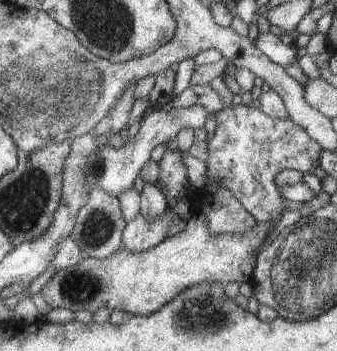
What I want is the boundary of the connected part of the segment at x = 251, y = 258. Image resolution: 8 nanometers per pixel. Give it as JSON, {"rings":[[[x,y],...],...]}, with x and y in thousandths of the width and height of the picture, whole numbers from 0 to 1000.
{"rings":[[[593,613],[573,615],[555,630],[552,650],[528,670],[501,672],[475,698],[463,698],[454,709],[427,718],[392,718],[383,712],[353,712],[329,732],[312,738],[252,735],[228,755],[190,769],[172,769],[154,795],[122,823],[139,866],[151,877],[193,877],[208,886],[261,886],[273,895],[291,880],[315,877],[338,886],[350,880],[380,900],[445,900],[466,892],[513,858],[558,818],[576,818],[588,806],[688,806],[700,801],[712,812],[718,806],[745,809],[754,772],[760,769],[766,715],[777,715],[783,692],[798,672],[816,672],[828,661],[837,641],[816,635],[772,635],[742,652],[730,667],[671,664],[659,670],[635,670],[623,664],[617,630],[611,618]]]}

